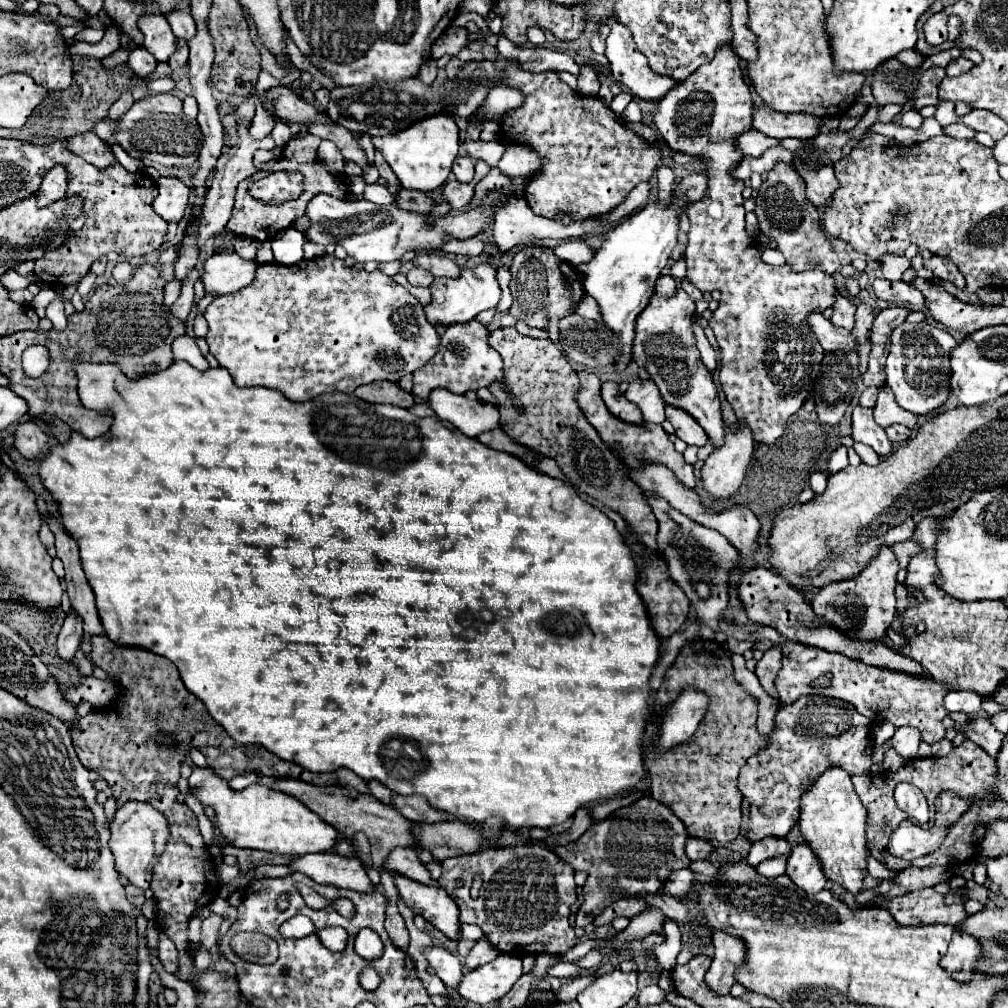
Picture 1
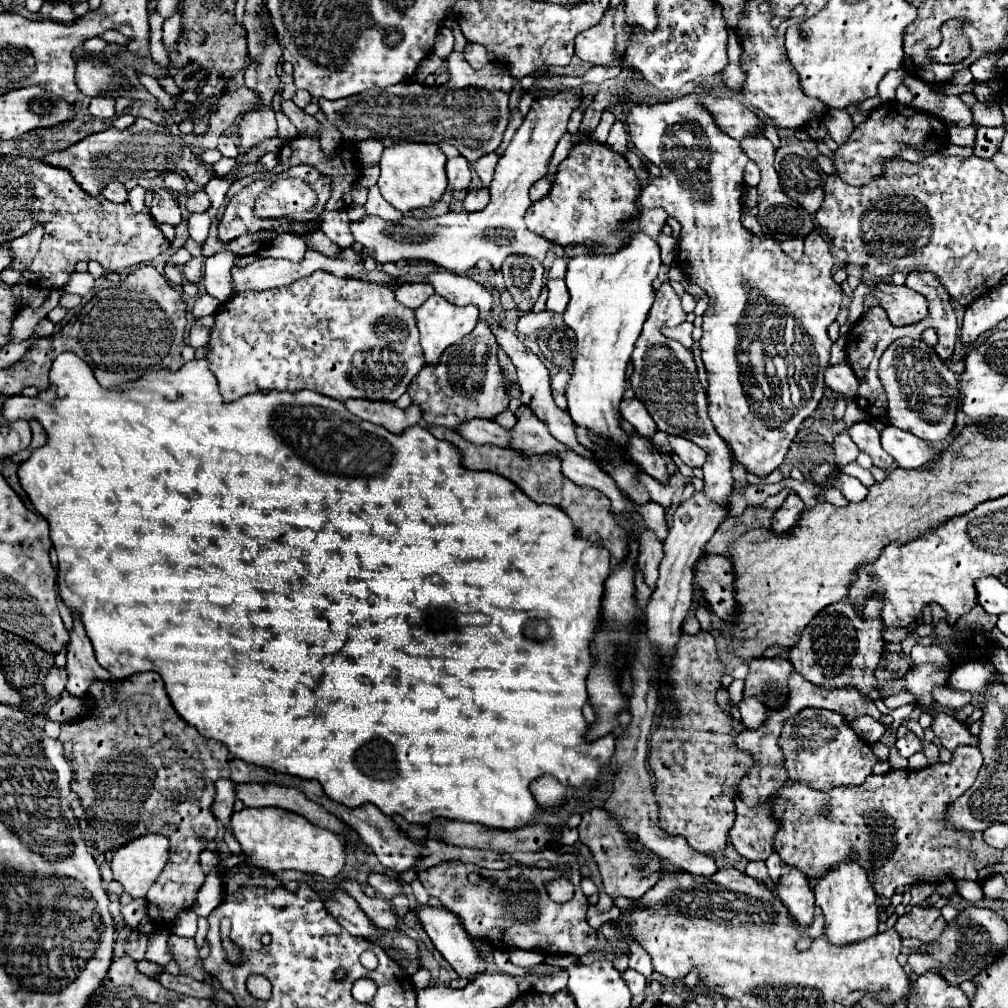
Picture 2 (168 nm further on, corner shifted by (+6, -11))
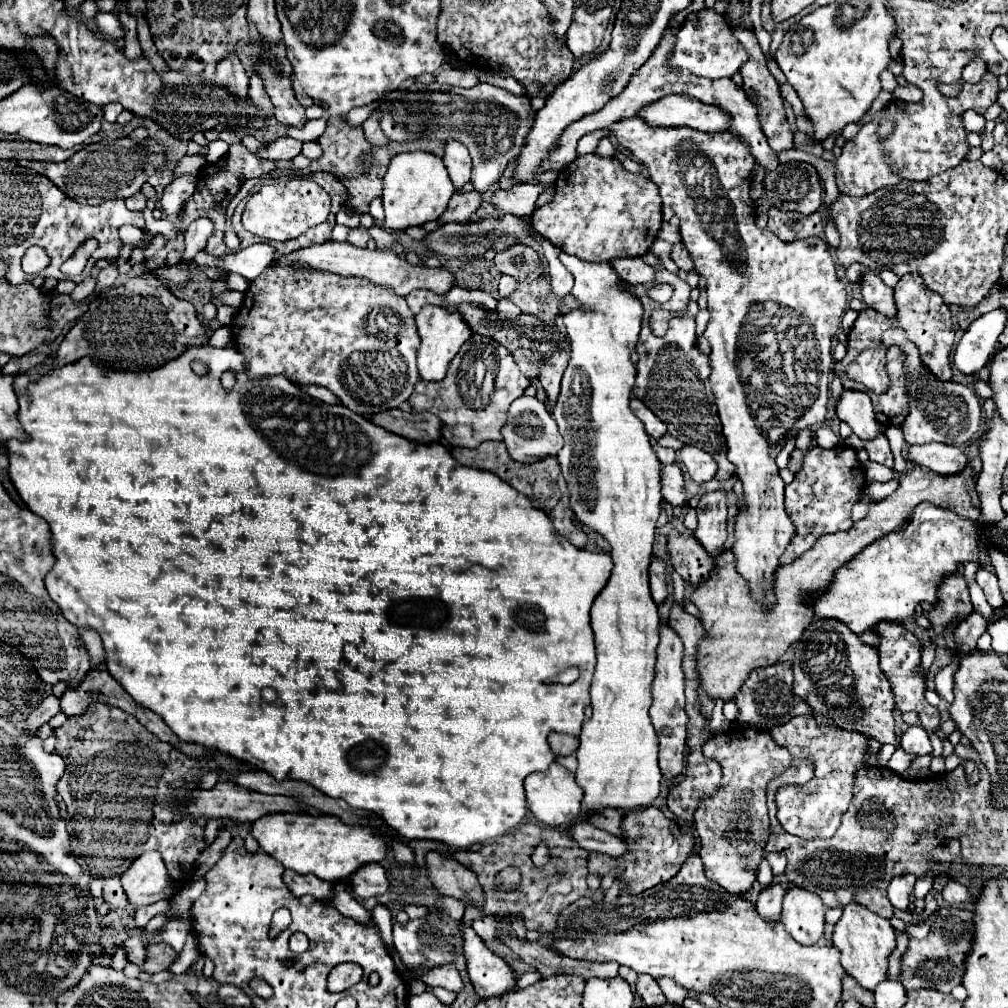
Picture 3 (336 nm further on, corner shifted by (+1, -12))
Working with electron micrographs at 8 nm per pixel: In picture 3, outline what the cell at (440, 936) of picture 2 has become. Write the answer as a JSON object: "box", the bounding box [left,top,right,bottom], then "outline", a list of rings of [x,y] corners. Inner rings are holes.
{"box":[464,927,516,999],"outline":[[[464,927],[464,955],[468,963],[470,981],[480,999],[504,995],[516,989],[516,977],[512,967],[494,955],[472,927]]]}

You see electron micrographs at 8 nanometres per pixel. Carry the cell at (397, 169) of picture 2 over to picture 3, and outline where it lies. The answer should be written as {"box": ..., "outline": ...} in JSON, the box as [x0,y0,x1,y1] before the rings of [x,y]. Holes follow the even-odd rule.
{"box":[382,153,454,231],"outline":[[[400,153],[390,161],[382,181],[382,203],[386,211],[384,225],[388,229],[404,231],[414,225],[420,227],[428,221],[436,221],[446,211],[452,195],[454,185],[440,157],[432,153]]]}

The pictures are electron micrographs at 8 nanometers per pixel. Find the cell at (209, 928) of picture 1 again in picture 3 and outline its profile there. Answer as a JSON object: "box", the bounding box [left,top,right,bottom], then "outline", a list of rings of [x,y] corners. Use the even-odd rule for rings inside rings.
{"box":[140,943,176,973],"outline":[[[150,943],[146,945],[146,961],[140,967],[146,973],[158,973],[170,967],[170,963],[176,959],[176,953],[170,945],[166,943]]]}

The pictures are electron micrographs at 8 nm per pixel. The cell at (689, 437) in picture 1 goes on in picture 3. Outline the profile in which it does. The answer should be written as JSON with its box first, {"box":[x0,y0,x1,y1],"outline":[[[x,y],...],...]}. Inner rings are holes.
{"box":[680,445,718,485],"outline":[[[684,445],[684,449],[680,451],[680,461],[686,465],[692,481],[696,481],[698,485],[714,479],[716,469],[718,469],[710,453],[692,445]]]}

